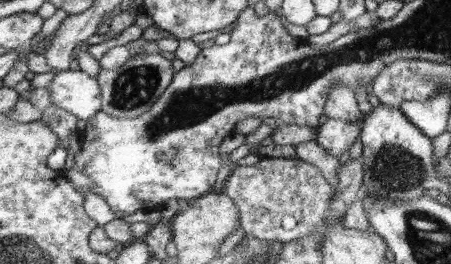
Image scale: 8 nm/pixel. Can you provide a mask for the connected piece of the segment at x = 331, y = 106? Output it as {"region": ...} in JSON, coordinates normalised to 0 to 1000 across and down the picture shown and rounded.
{"region":[[[745,314],[729,348],[718,432],[734,451],[758,451],[761,458],[809,447],[809,436],[796,417],[785,345],[758,314]]]}

